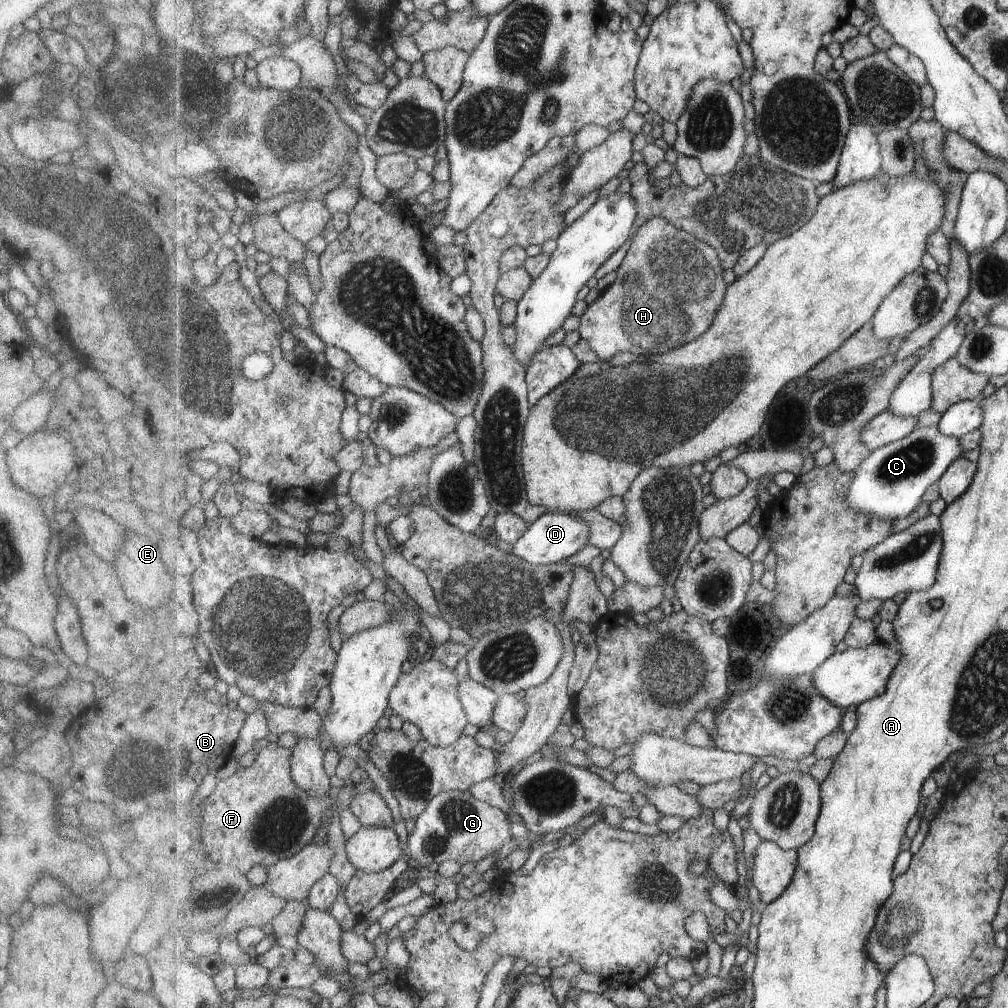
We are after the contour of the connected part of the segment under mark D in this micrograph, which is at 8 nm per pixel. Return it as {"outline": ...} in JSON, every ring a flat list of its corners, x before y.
{"outline":[[549,511,538,518,529,530,513,545,513,554,537,566,547,566,575,556,587,546,592,536,590,524,577,512,559,513]]}

